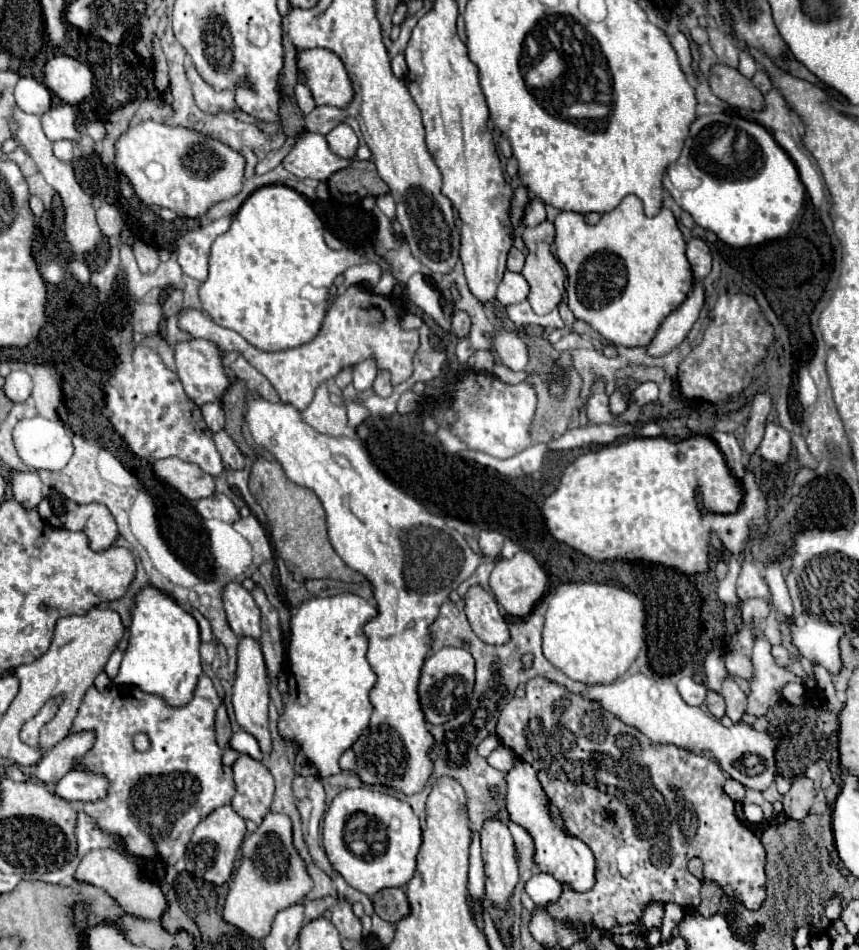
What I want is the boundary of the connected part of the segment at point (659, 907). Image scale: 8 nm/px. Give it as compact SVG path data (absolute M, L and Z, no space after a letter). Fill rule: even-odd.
M652 902L652 904L648 904L648 906L644 908L640 922L642 922L642 926L646 928L646 932L648 932L652 926L662 926L662 914L664 914L664 904L660 904L660 902Z

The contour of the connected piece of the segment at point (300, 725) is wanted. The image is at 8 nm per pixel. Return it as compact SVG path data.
M338 594L330 598L312 598L304 602L290 620L290 694L284 698L284 716L278 722L280 734L294 740L306 754L308 762L318 770L318 778L326 778L340 772L338 758L352 746L360 732L368 726L372 704L368 692L376 682L376 676L366 660L368 640L362 632L364 622L376 616L376 608L356 594Z

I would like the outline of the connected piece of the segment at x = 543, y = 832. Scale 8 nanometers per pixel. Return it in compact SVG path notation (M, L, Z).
M518 760L506 774L506 812L512 822L522 826L534 840L534 864L552 874L558 882L566 882L574 890L590 890L594 884L594 854L592 850L574 836L568 836L550 816L550 802L542 784L536 778L534 768L528 762Z

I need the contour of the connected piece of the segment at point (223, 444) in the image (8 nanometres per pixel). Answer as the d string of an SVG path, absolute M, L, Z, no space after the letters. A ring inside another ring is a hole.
M224 430L216 432L216 434L214 434L214 442L216 442L216 448L218 448L224 464L228 464L230 468L236 468L236 470L244 468L246 458L240 454L238 446L236 446L234 440L228 436L228 432L224 432Z

